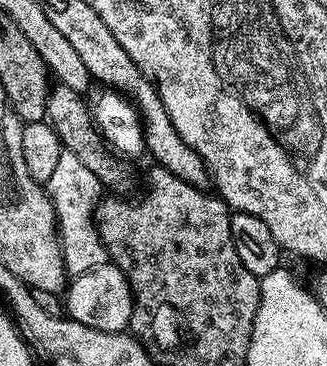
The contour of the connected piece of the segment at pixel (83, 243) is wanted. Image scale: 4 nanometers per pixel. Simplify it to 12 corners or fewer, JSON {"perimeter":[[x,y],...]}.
{"perimeter":[[64,150],[45,185],[72,277],[108,263],[97,174]]}

